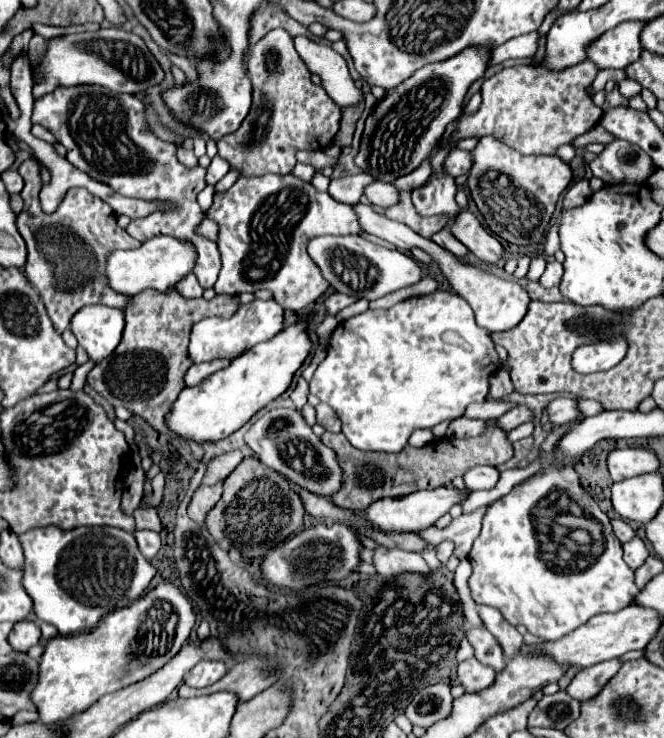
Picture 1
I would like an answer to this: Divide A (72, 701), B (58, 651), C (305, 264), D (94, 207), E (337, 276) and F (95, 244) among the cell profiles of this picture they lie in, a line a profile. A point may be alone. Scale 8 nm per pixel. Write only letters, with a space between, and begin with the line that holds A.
A B
C
D F
E

